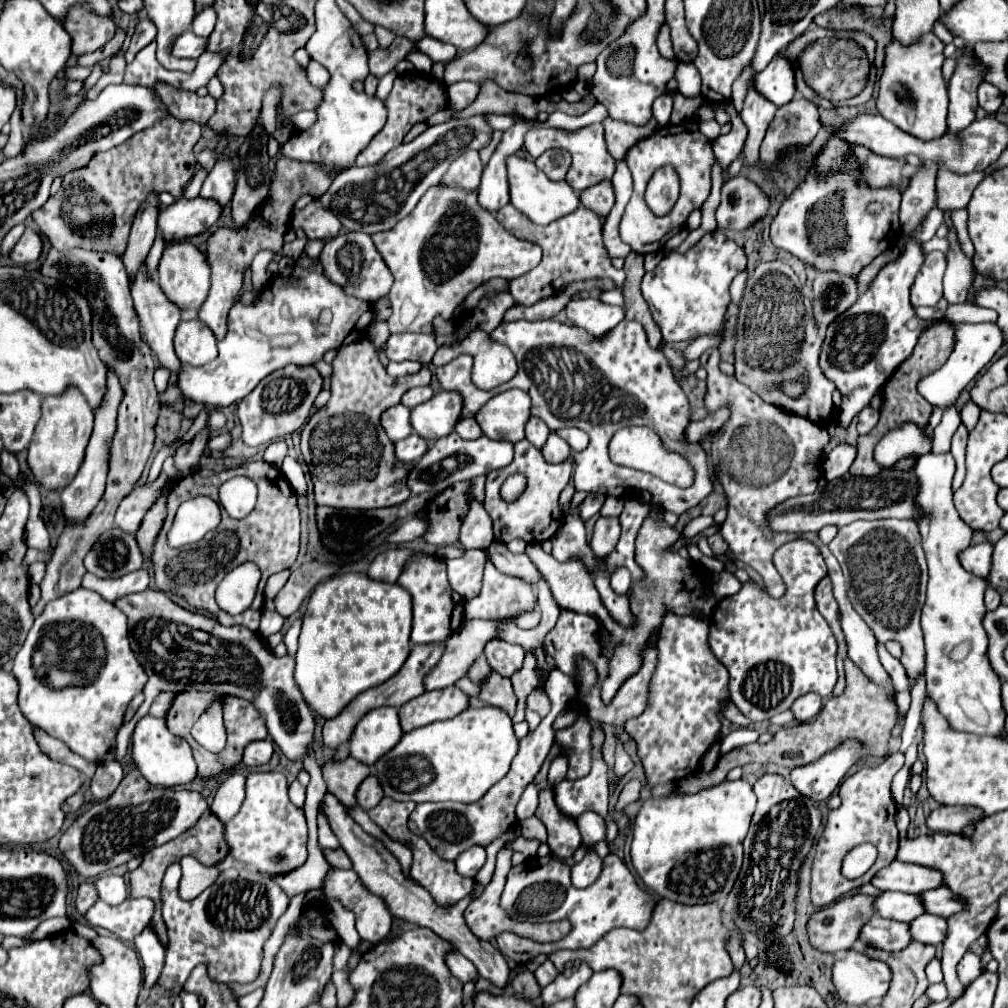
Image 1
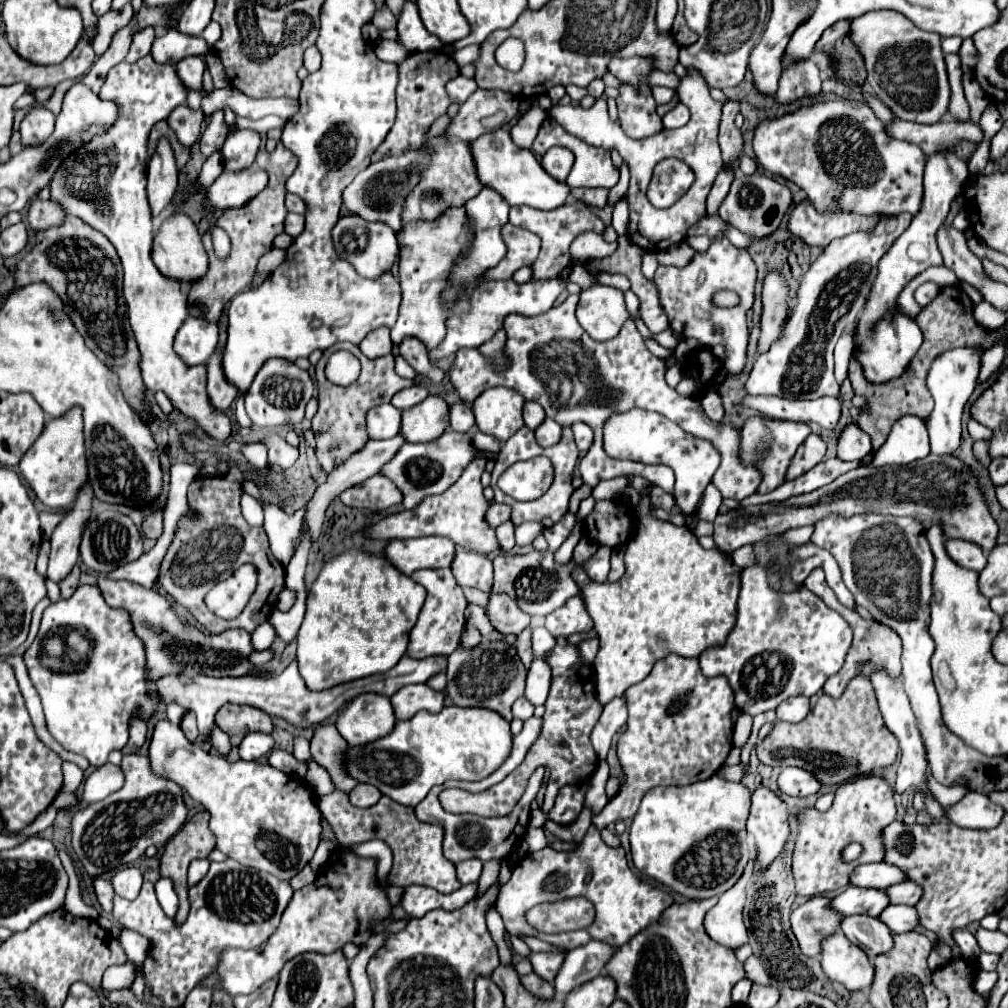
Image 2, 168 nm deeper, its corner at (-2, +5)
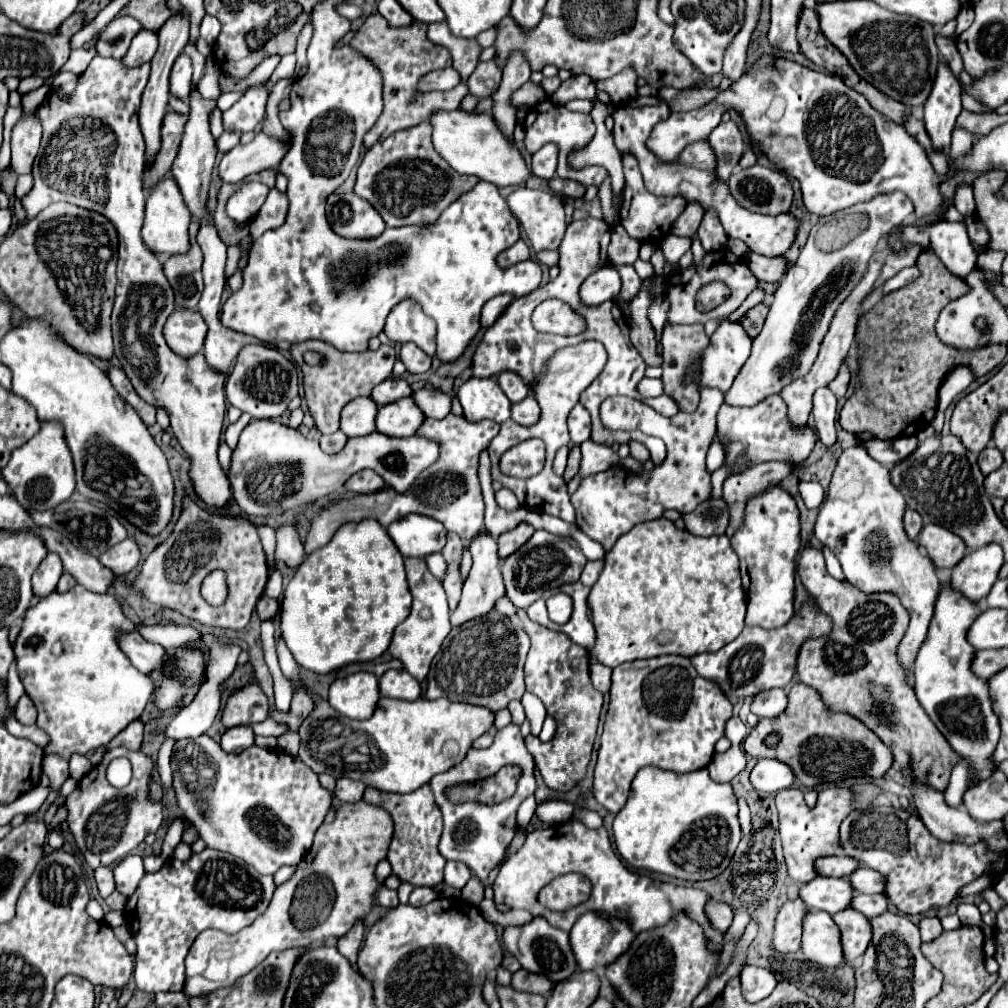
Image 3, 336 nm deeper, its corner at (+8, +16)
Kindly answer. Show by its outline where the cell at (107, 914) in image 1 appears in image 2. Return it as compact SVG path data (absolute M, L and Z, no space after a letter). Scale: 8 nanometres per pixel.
M233 859L211 863L205 879L189 887L189 915L181 927L167 919L155 897L153 883L143 883L135 901L113 897L113 919L125 929L133 929L149 939L151 951L144 962L143 972L151 993L161 997L167 1007L181 1007L191 989L217 969L225 949L259 947L279 927L279 919L293 897L293 887L265 871L245 867Z

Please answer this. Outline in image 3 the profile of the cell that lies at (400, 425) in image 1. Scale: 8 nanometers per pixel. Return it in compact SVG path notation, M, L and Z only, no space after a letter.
M355 398L341 412L341 432L345 436L367 436L375 432L377 404L371 398Z

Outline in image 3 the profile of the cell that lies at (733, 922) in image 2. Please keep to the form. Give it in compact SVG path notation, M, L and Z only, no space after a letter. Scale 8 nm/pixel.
M709 900L709 904L707 904L707 914L709 914L711 924L713 924L715 928L719 928L721 932L727 932L727 928L731 926L731 920L733 920L733 910L731 910L725 902Z

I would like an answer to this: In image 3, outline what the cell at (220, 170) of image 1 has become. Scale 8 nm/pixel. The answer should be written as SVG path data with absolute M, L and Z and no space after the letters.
M267 82L249 88L229 110L223 112L223 126L227 132L251 132L257 130L265 118Z

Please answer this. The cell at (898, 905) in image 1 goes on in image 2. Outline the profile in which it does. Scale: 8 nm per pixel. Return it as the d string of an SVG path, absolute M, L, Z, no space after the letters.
M847 887L835 899L831 899L831 907L847 915L881 915L885 907L889 907L889 897L883 889L863 889L863 887Z

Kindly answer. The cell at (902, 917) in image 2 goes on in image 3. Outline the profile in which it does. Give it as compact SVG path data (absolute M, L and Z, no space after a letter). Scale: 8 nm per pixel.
M855 894L849 906L859 910L867 918L873 918L879 916L879 912L887 910L887 898L885 894Z

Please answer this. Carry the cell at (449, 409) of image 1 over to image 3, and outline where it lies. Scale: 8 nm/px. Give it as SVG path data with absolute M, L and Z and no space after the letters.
M397 400L393 404L385 404L379 408L375 424L377 432L395 436L395 438L407 438L417 432L417 428L423 424L425 416L419 410L419 406L411 400Z

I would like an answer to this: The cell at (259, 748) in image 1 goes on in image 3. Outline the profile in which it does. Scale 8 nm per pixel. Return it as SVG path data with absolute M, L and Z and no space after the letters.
M235 726L227 728L227 732L221 736L221 748L225 752L243 752L245 748L253 746L253 730L249 726Z

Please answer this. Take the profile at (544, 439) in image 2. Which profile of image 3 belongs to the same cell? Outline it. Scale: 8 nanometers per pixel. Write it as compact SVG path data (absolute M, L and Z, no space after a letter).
M529 394L519 404L511 404L511 418L517 424L531 426L539 420L539 404L535 404L535 398Z

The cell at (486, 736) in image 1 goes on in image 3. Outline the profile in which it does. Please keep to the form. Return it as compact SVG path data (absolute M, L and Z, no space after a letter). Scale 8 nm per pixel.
M309 690L309 696L315 704L311 716L303 720L299 726L299 760L307 764L313 772L331 774L333 778L351 778L359 780L365 786L373 786L385 792L397 792L407 794L415 792L423 784L427 784L435 774L447 772L455 764L463 760L463 756L469 752L475 738L485 734L493 726L493 712L487 708L479 708L473 704L463 702L449 702L449 700L427 700L417 698L413 702L409 700L395 700L395 698L379 698L377 708L371 718L367 720L347 720L345 716L339 716L339 712L333 712L333 708L327 704L327 698L315 694Z

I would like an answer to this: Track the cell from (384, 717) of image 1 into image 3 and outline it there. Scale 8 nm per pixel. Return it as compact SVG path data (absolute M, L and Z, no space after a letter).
M355 672L343 680L335 680L329 688L331 706L353 720L367 720L379 700L377 676L371 672Z

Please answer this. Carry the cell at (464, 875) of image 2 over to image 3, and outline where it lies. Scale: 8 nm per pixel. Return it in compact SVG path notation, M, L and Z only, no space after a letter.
M447 862L447 866L445 866L445 884L447 886L461 890L469 878L471 878L471 872L465 868L465 864Z

